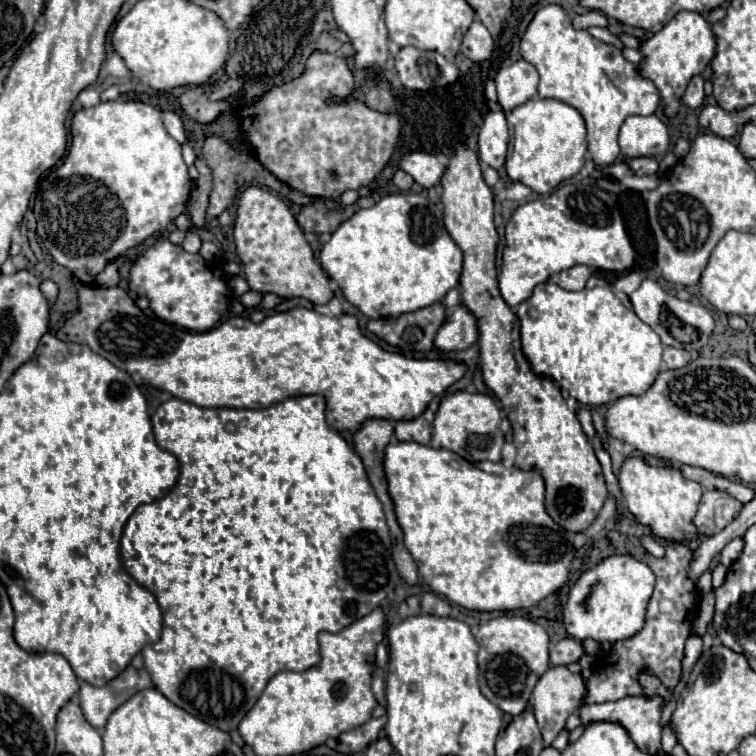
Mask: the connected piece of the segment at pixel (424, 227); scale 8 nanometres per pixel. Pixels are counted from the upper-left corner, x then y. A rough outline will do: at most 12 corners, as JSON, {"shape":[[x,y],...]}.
{"shape":[[391,194],[355,212],[319,258],[367,318],[459,286],[443,210]]}

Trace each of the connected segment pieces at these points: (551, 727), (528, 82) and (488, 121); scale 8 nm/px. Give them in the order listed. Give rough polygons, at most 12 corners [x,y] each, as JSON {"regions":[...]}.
{"regions":[[[551,666],[533,688],[545,744],[583,702],[585,682]],[[527,60],[495,76],[509,112],[537,96],[539,74]],[[503,110],[487,112],[479,128],[479,160],[505,164],[509,128]]]}

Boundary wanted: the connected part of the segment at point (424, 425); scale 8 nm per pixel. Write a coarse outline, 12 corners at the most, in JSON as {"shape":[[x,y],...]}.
{"shape":[[433,412],[417,418],[395,422],[401,442],[429,444]]}

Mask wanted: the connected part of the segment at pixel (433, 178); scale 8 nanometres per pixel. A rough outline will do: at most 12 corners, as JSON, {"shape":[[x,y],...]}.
{"shape":[[411,152],[399,166],[423,188],[441,182],[445,166],[433,154]]}

